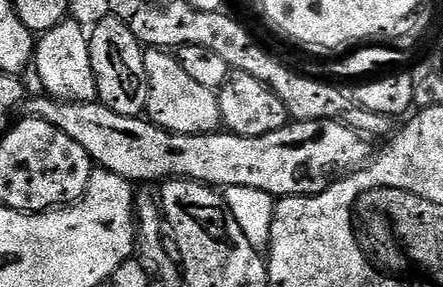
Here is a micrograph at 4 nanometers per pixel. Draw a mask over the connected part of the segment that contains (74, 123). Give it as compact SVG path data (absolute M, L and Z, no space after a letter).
M37 94L34 100L29 98L24 101L24 108L26 117L47 122L63 130L63 134L67 134L71 142L79 142L79 146L87 150L87 154L98 169L119 174L130 182L138 182L137 180L164 182L174 178L188 178L198 180L201 184L208 184L217 190L231 186L247 186L263 190L274 198L318 196L341 177L356 172L371 156L371 151L369 152L368 146L364 144L366 141L354 128L348 128L339 120L299 120L290 122L271 134L255 138L236 136L235 133L224 130L208 132L205 136L188 136L163 130L158 124L150 124L145 118L120 116L115 114L115 110L100 102L63 104L60 100L52 100L49 96Z

